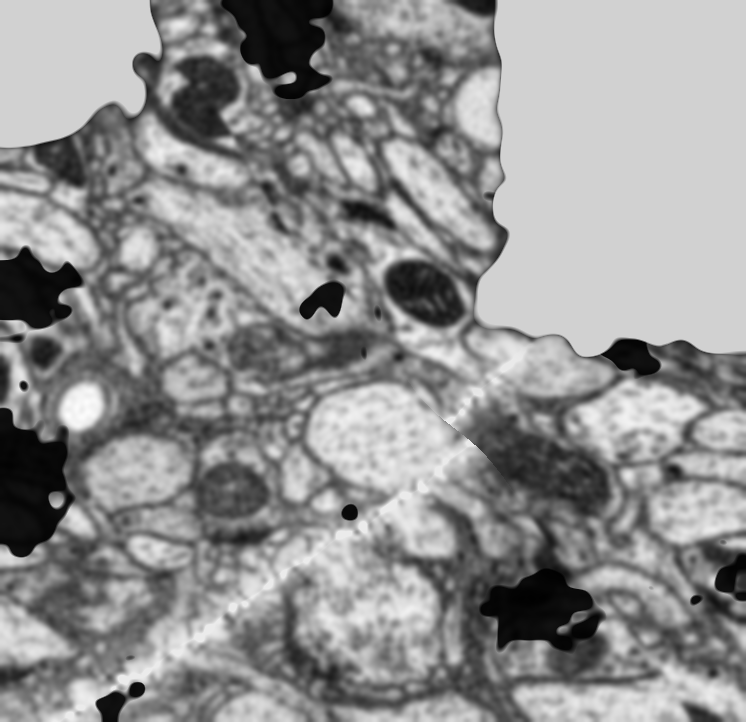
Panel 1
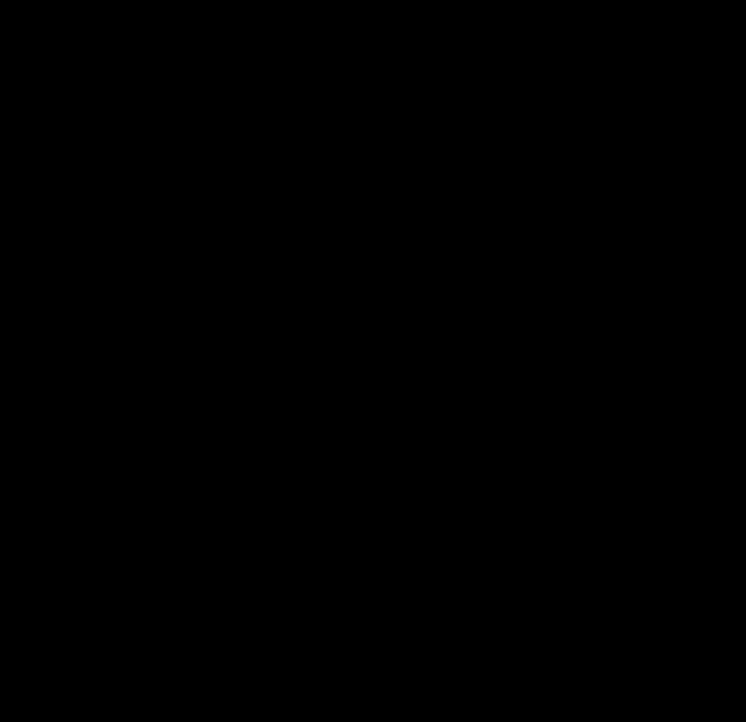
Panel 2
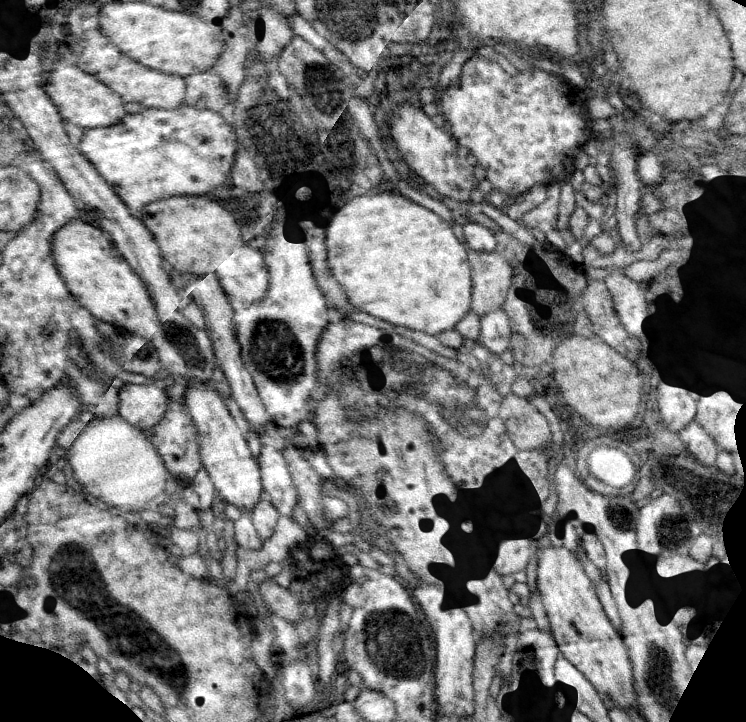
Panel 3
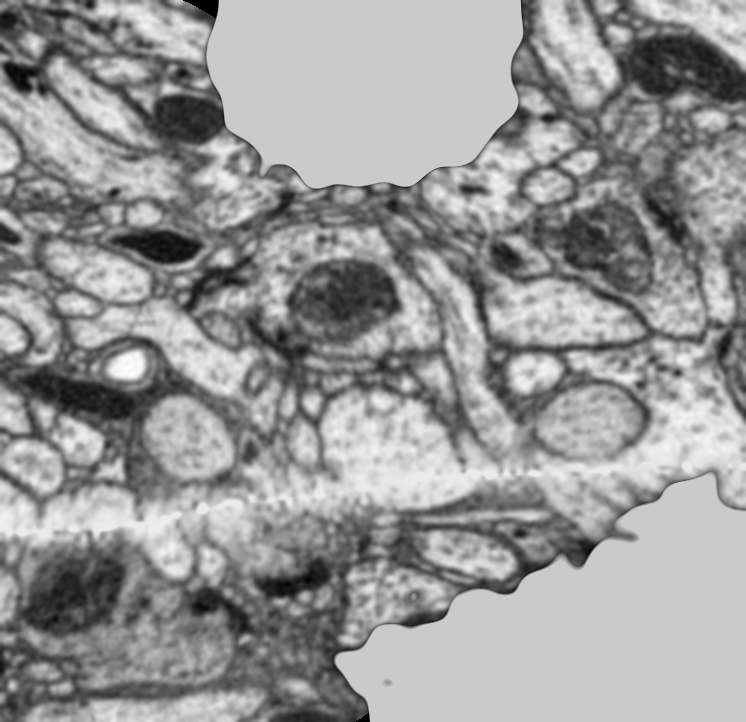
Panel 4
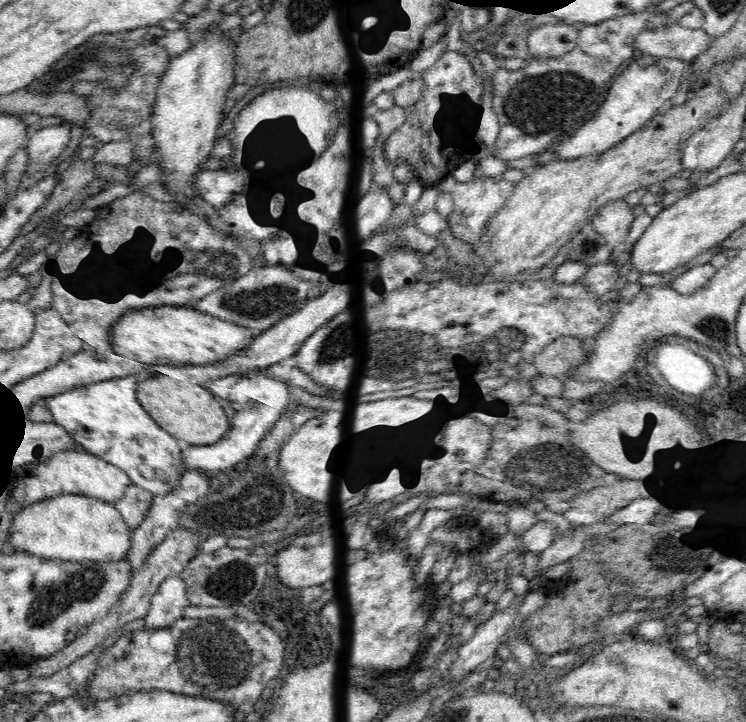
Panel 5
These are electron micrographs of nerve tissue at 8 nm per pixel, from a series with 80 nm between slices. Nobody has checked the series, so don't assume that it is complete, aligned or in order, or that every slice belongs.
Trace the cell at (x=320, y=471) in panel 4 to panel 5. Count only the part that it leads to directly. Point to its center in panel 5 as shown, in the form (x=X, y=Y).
(x=392, y=483)

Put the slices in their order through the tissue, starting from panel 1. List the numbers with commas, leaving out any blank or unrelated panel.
1, 3, 5, 4

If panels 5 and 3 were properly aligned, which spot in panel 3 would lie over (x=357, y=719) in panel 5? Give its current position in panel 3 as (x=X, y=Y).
(x=558, y=34)

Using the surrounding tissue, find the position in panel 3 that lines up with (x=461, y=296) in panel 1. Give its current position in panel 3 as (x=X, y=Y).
(x=244, y=341)

